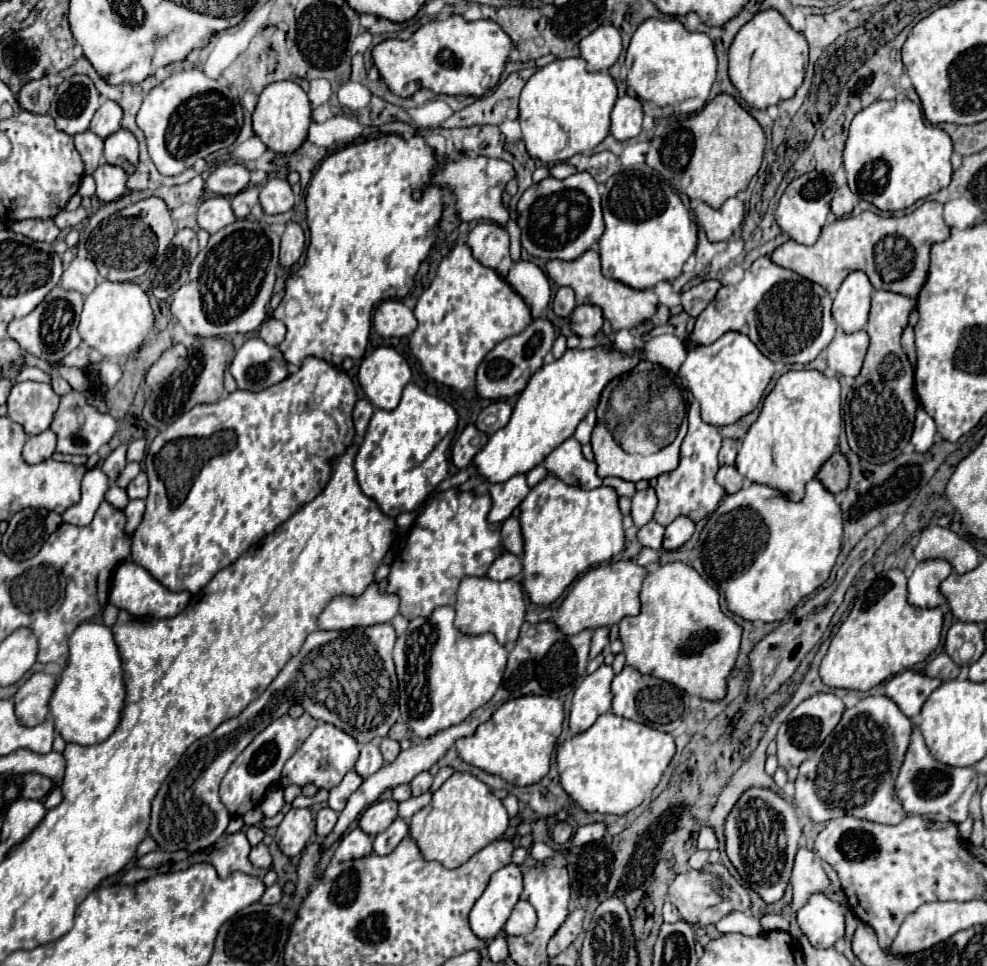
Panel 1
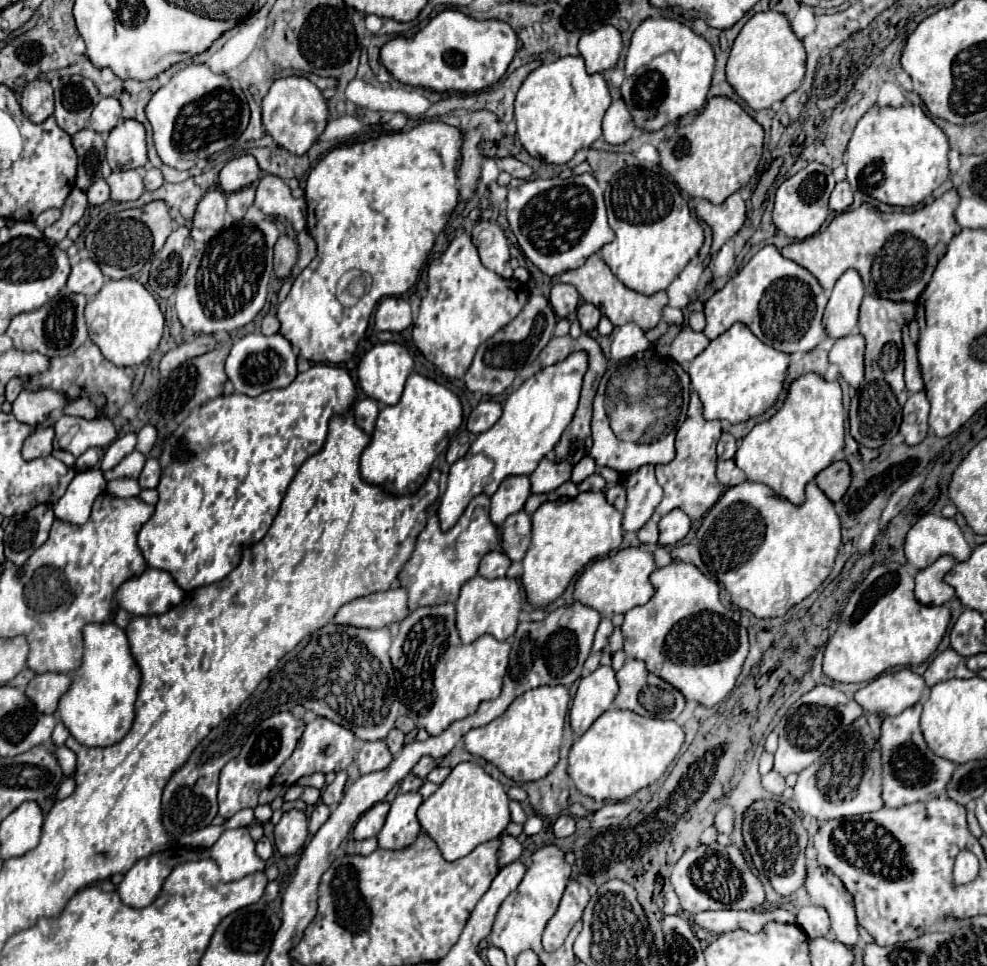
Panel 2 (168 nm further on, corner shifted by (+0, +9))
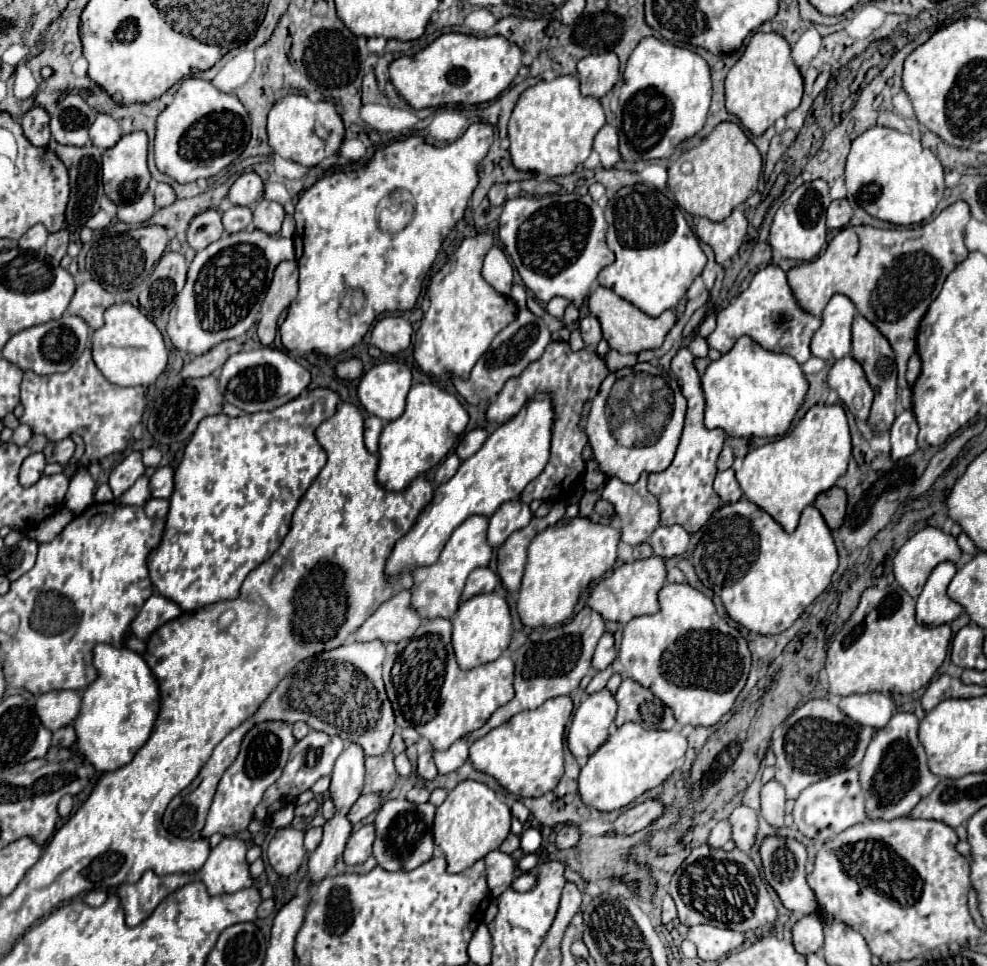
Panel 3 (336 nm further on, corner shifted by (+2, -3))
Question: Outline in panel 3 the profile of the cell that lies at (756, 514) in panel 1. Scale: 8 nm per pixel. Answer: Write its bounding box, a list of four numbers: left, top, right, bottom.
[693,497,837,635]

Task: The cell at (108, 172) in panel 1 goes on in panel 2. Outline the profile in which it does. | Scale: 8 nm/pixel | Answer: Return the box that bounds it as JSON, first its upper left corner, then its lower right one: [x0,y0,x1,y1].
[107,169,145,201]

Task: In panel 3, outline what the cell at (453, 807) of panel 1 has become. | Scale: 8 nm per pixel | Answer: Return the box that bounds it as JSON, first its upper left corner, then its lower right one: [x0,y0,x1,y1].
[433,779,511,873]

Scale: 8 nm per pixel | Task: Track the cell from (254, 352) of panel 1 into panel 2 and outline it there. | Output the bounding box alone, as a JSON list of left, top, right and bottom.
[225,333,297,397]

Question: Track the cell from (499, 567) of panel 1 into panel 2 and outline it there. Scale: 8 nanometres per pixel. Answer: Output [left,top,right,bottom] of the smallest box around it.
[479,551,511,579]

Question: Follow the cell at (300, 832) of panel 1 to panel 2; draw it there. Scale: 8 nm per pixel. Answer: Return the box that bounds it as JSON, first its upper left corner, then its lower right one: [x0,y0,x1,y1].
[275,809,307,855]

